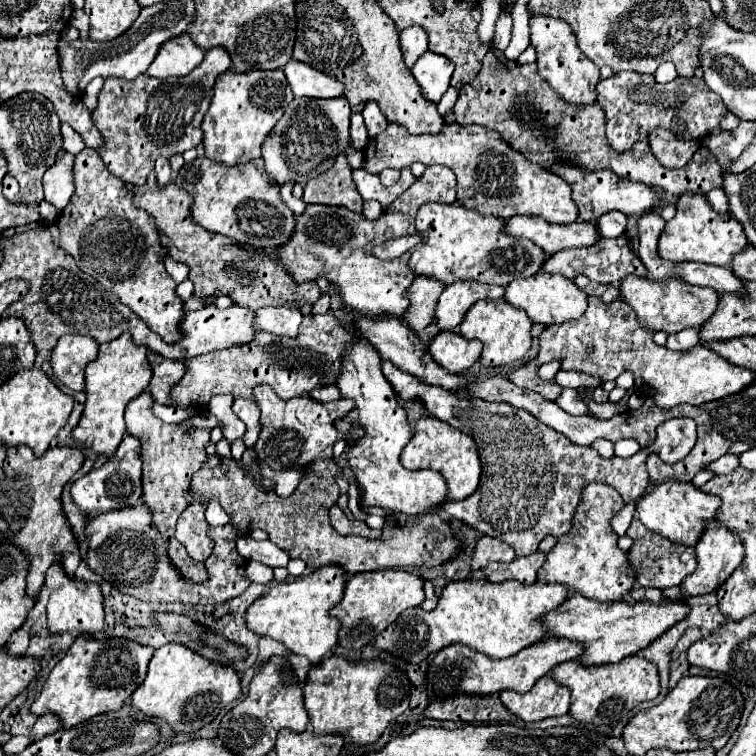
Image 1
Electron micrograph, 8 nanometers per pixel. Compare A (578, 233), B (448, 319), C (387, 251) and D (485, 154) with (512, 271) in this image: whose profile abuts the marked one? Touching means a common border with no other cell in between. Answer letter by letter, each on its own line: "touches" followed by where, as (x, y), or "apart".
A: touches (525, 238)
B: touches (477, 281)
C: touches (419, 238)
D: touches (478, 211)

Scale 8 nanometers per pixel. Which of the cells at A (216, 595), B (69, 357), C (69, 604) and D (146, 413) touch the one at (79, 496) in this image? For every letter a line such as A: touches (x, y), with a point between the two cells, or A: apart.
A: touches (116, 509)
B: apart
C: apart
D: touches (141, 463)

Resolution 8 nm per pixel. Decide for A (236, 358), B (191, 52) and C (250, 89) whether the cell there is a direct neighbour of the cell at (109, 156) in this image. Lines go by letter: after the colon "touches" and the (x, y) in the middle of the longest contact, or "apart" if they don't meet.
A: apart
B: touches (176, 76)
C: touches (210, 103)

